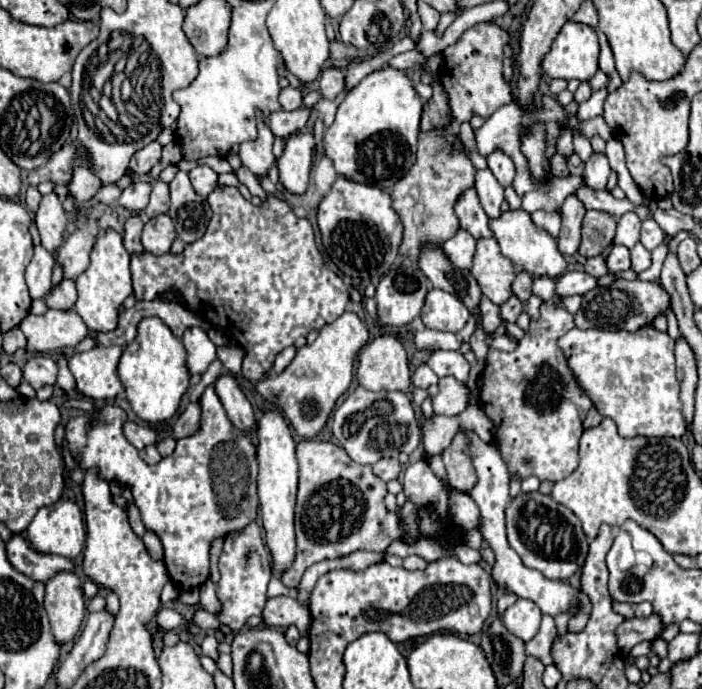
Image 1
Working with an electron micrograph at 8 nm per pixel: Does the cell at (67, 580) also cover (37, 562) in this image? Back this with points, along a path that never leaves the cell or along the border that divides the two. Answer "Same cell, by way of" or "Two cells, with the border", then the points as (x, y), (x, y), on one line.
Two cells, with the border (44, 584), (51, 577), (53, 577), (54, 574), (57, 574), (59, 571), (73, 570)

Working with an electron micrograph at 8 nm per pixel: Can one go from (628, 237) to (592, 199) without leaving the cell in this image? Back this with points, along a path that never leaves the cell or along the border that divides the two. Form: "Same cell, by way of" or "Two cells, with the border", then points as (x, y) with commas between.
Two cells, with the border (618, 218), (621, 218), (625, 213), (628, 212), (637, 212), (638, 216), (640, 216), (642, 220)

